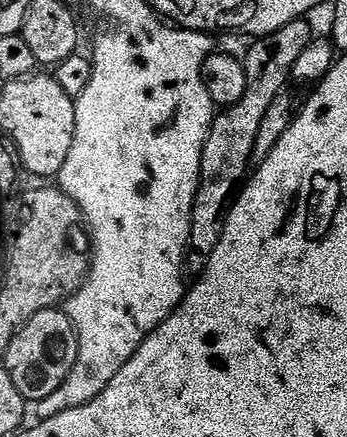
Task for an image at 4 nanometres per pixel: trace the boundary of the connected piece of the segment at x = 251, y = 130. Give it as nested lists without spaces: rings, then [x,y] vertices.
[[[307,20],[290,22],[285,24],[285,28],[277,28],[277,32],[256,37],[252,41],[255,43],[247,50],[247,58],[242,59],[245,68],[245,96],[241,96],[237,104],[226,107],[211,119],[211,131],[205,140],[201,156],[200,186],[191,213],[189,266],[195,272],[202,271],[205,259],[211,255],[213,248],[217,248],[221,232],[225,232],[227,217],[237,191],[248,177],[253,148],[257,144],[257,132],[261,128],[261,120],[265,120],[265,112],[269,112],[269,104],[273,104],[273,100],[277,100],[277,96],[288,89],[287,82],[292,81],[293,64],[297,64],[297,56],[309,48],[312,40],[313,33],[311,34]]]

